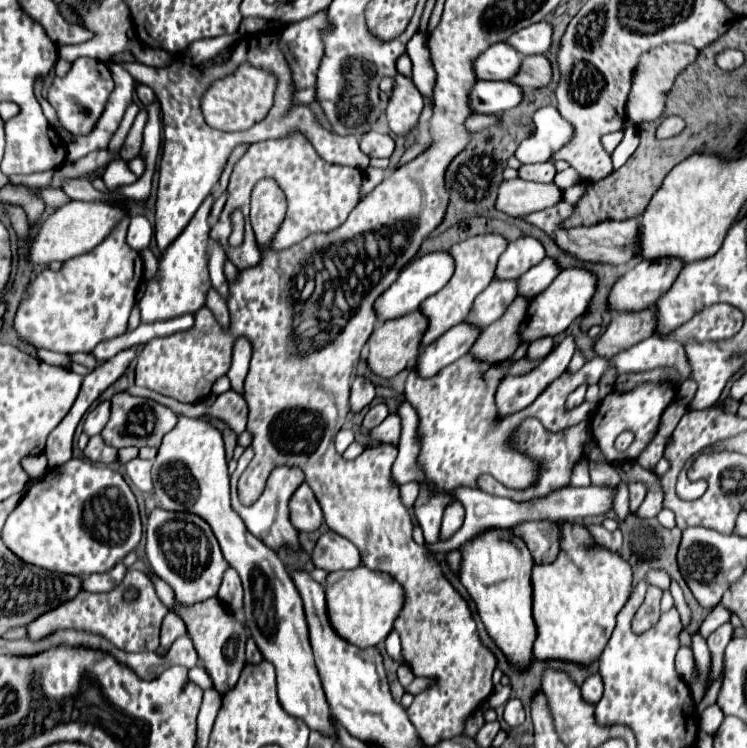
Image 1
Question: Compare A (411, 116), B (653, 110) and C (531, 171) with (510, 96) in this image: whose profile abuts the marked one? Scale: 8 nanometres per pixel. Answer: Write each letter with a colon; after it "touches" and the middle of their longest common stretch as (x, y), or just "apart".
A: apart
B: apart
C: apart

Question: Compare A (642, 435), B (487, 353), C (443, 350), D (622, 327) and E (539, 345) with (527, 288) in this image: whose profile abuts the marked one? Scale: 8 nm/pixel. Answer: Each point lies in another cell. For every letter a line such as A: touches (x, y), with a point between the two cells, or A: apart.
A: apart
B: touches (524, 295)
C: apart
D: apart
E: apart

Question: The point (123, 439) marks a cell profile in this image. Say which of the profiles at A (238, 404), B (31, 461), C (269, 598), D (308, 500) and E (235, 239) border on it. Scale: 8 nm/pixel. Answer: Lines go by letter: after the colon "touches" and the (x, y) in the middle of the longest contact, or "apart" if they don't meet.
A: touches (152, 399)
B: apart
C: touches (168, 431)
D: apart
E: apart

